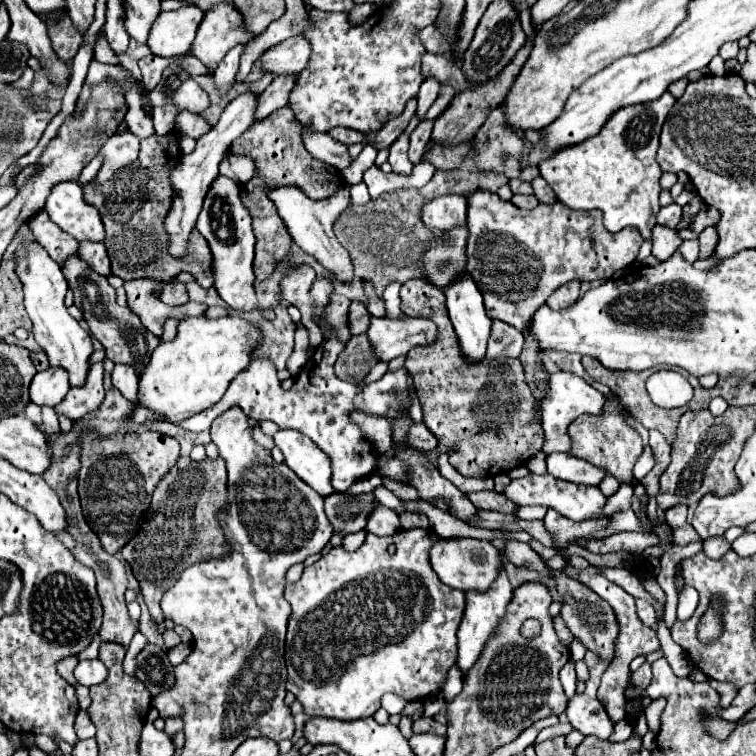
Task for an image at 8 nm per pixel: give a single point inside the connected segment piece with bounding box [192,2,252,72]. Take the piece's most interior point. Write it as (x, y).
(223, 28)

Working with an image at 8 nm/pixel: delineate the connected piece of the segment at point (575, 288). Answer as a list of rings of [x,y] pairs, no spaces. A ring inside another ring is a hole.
[[[572,280],[572,282],[560,286],[560,290],[556,290],[556,292],[548,298],[546,304],[548,304],[552,310],[564,310],[564,308],[572,306],[572,304],[578,300],[578,296],[580,296],[580,282],[578,282],[578,280]]]

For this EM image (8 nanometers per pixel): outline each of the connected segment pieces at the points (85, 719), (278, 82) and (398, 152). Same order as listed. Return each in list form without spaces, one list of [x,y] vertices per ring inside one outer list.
[[[80,712],[76,718],[76,734],[78,738],[94,738],[96,736],[96,726],[92,724],[88,712]]]
[[[274,78],[270,82],[270,86],[258,96],[258,104],[256,104],[256,112],[254,112],[254,120],[264,120],[268,118],[274,110],[288,106],[288,94],[292,90],[292,82],[296,78]]]
[[[400,134],[398,140],[390,146],[390,158],[388,162],[392,164],[392,172],[396,174],[410,174],[412,164],[408,162],[408,134]]]

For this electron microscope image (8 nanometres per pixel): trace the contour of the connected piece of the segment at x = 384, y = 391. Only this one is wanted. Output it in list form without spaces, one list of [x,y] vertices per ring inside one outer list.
[[[326,336],[324,342],[308,358],[308,364],[296,376],[294,388],[290,390],[282,390],[277,370],[271,360],[252,358],[252,366],[248,366],[244,374],[232,380],[232,386],[226,390],[224,398],[216,406],[182,420],[178,426],[182,426],[188,432],[202,432],[210,428],[212,420],[218,418],[222,412],[226,412],[232,406],[238,406],[252,420],[272,420],[280,428],[290,428],[306,434],[320,450],[324,450],[332,458],[332,486],[336,488],[336,492],[348,492],[352,484],[374,474],[374,470],[378,468],[376,448],[360,430],[360,426],[350,420],[350,414],[360,410],[370,416],[384,416],[388,420],[396,420],[410,408],[410,388],[406,370],[386,372],[380,380],[370,382],[366,386],[356,386],[352,382],[338,380],[332,366],[342,350],[344,342],[340,342],[336,336]]]

